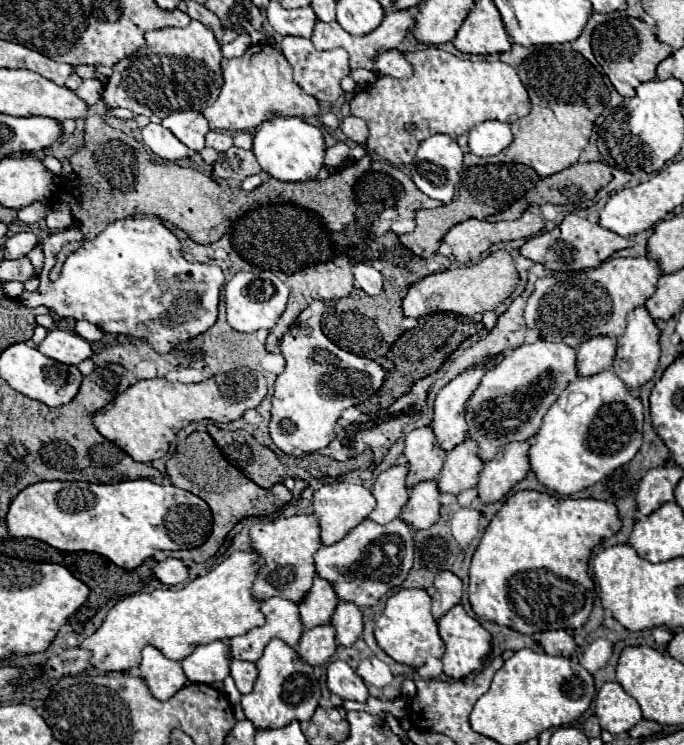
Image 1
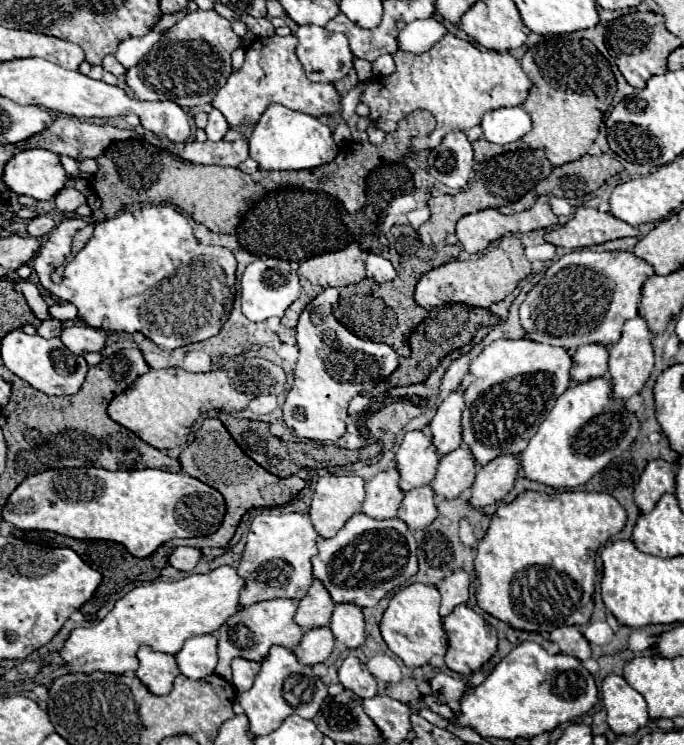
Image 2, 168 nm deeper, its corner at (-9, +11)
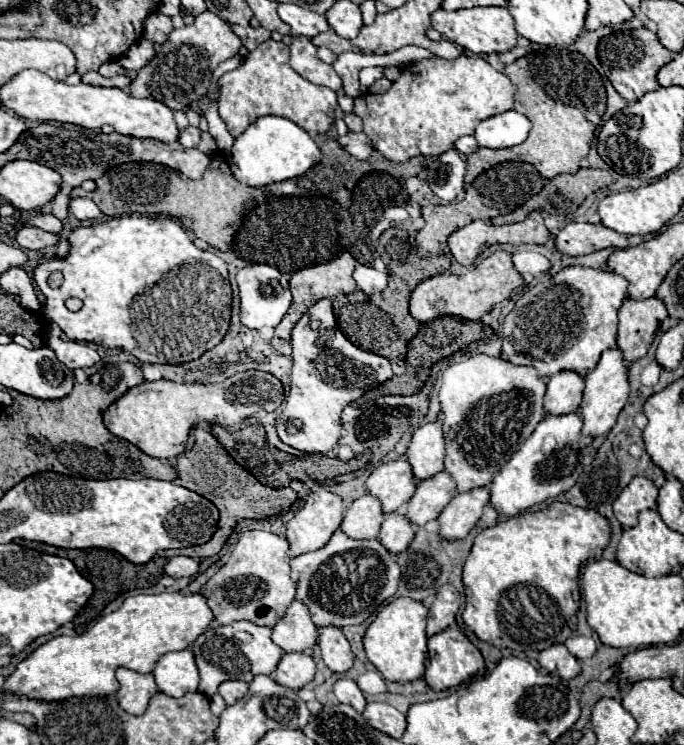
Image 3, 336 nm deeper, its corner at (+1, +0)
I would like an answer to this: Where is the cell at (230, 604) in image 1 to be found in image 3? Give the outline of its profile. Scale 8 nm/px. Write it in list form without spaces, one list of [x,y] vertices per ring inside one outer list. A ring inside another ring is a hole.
[[[160,593],[160,595],[136,595],[128,597],[120,609],[110,615],[104,615],[92,629],[76,637],[52,637],[36,651],[32,651],[26,659],[22,659],[14,673],[10,673],[4,681],[4,691],[8,695],[28,697],[36,701],[64,701],[70,697],[104,697],[114,695],[118,691],[118,681],[114,671],[118,667],[126,667],[138,673],[150,673],[160,659],[160,655],[168,651],[182,651],[190,643],[196,641],[200,633],[206,631],[210,621],[214,619],[206,599],[198,593],[182,595],[182,593]]]

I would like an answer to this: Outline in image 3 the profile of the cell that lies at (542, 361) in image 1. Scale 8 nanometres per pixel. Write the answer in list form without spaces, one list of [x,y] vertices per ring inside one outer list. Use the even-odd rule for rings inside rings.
[[[472,355],[444,371],[438,393],[446,439],[444,471],[454,479],[458,493],[486,487],[532,435],[546,415],[542,407],[544,391],[546,381],[538,377],[534,367],[516,367],[502,357]]]

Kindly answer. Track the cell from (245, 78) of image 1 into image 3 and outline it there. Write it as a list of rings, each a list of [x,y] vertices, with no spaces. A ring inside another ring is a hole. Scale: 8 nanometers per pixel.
[[[264,41],[254,51],[244,57],[242,65],[234,71],[224,73],[220,79],[220,101],[218,113],[226,123],[232,137],[238,137],[246,131],[250,123],[264,115],[280,115],[294,121],[298,127],[314,133],[328,133],[334,123],[336,111],[336,93],[328,87],[314,85],[302,79],[290,67],[290,47],[284,41]]]

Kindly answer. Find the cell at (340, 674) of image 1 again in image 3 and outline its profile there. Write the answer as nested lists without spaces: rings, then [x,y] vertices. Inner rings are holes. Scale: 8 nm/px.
[[[340,679],[336,681],[334,685],[334,695],[340,703],[346,703],[346,705],[352,705],[358,713],[364,711],[366,707],[366,699],[364,699],[364,693],[358,689],[358,685],[352,681],[352,679]]]

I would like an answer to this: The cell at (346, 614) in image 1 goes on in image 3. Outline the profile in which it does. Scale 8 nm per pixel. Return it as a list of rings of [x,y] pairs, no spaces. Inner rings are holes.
[[[322,627],[318,645],[322,649],[322,661],[330,671],[346,673],[352,667],[354,655],[350,643],[338,627]]]

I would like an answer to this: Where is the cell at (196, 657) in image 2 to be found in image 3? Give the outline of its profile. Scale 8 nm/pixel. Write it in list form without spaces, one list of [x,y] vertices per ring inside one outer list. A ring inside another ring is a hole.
[[[188,649],[162,655],[152,675],[156,679],[160,693],[170,697],[182,697],[188,691],[196,691],[200,681],[194,655]]]

